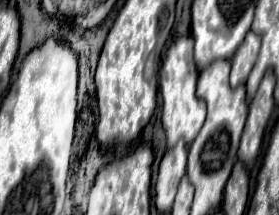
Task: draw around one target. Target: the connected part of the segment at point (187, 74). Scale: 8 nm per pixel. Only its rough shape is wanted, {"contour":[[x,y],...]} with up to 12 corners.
{"contour":[[179,37],[159,71],[167,147],[189,145],[203,121],[193,39]]}

